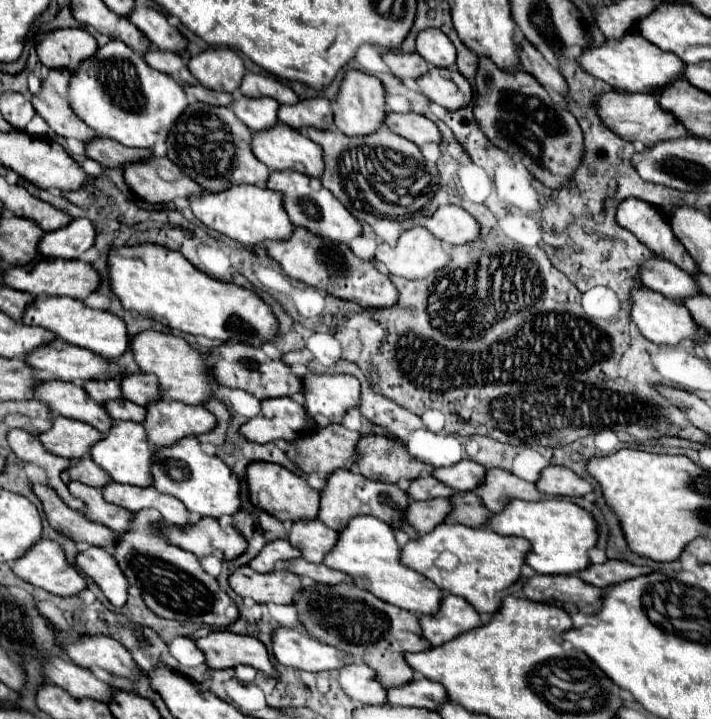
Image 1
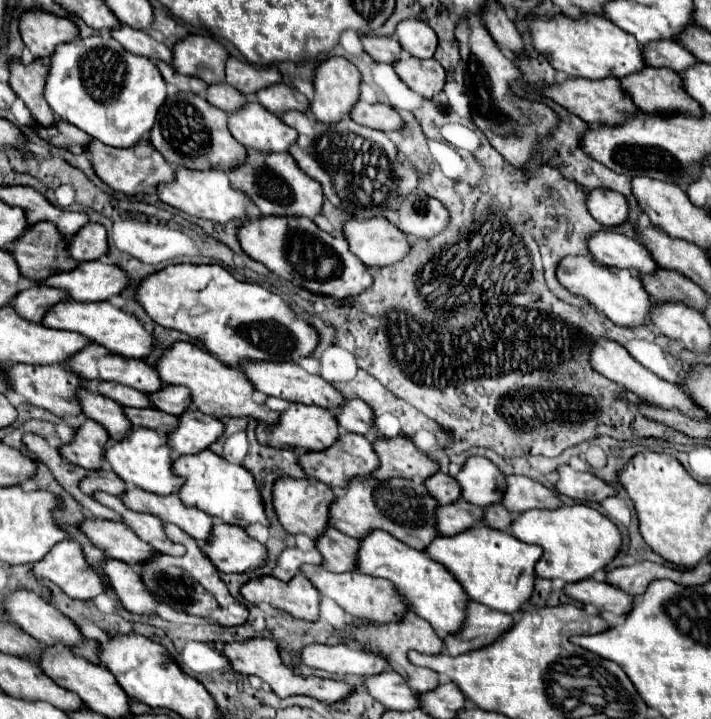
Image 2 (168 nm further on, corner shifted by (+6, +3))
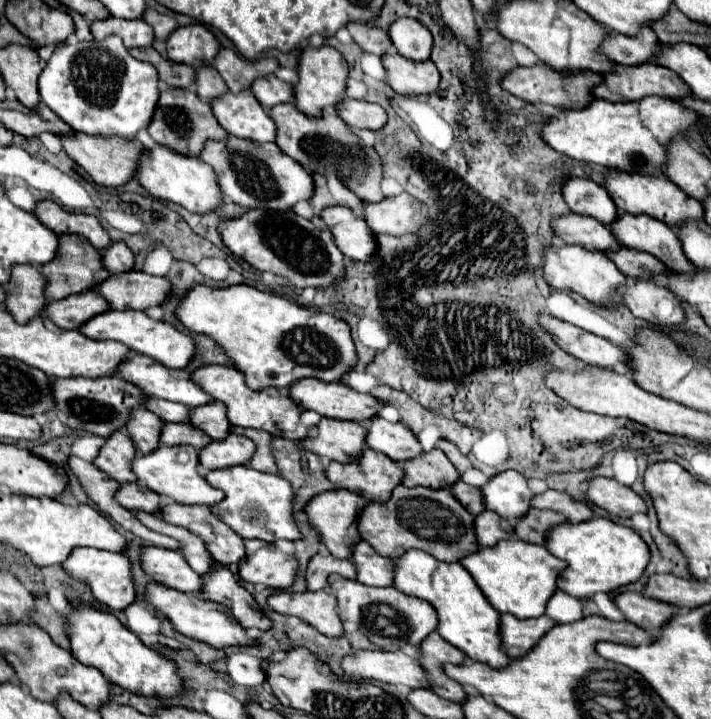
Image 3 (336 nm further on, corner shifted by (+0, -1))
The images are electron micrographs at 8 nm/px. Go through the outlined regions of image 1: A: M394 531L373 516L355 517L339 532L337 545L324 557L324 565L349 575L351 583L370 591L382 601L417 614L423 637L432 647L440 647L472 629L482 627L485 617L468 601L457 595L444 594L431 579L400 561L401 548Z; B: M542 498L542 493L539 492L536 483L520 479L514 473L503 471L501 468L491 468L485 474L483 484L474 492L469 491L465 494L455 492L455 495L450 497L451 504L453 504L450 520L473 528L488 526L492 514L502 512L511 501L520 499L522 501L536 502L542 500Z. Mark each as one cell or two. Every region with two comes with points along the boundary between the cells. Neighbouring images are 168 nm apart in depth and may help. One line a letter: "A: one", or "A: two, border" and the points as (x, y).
A: two, border (444, 594), (435, 614), (420, 614), (418, 616)
B: two, border (474, 492), (482, 503), (491, 514)

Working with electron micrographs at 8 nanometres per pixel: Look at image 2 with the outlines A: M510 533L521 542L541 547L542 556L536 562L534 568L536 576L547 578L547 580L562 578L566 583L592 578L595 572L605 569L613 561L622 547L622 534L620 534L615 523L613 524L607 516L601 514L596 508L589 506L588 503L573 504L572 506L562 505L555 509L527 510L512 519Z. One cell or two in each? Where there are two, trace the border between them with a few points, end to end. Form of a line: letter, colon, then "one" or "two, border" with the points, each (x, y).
A: one

